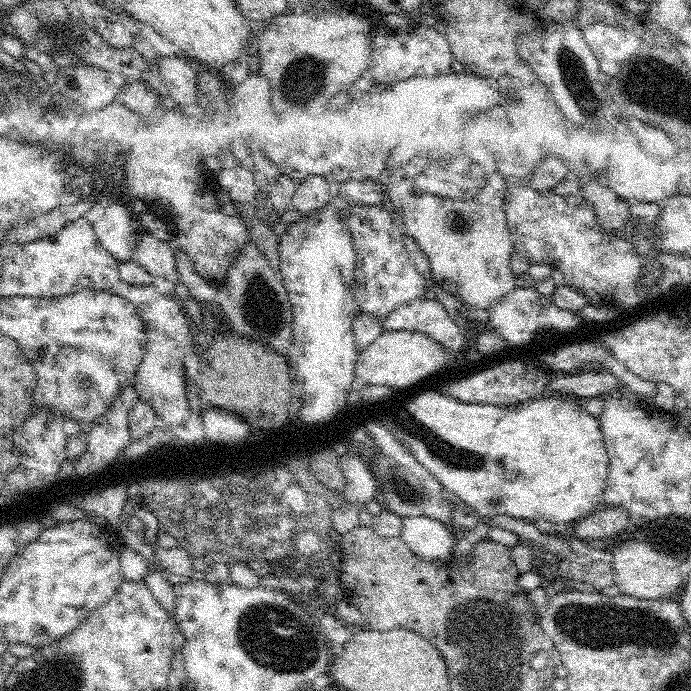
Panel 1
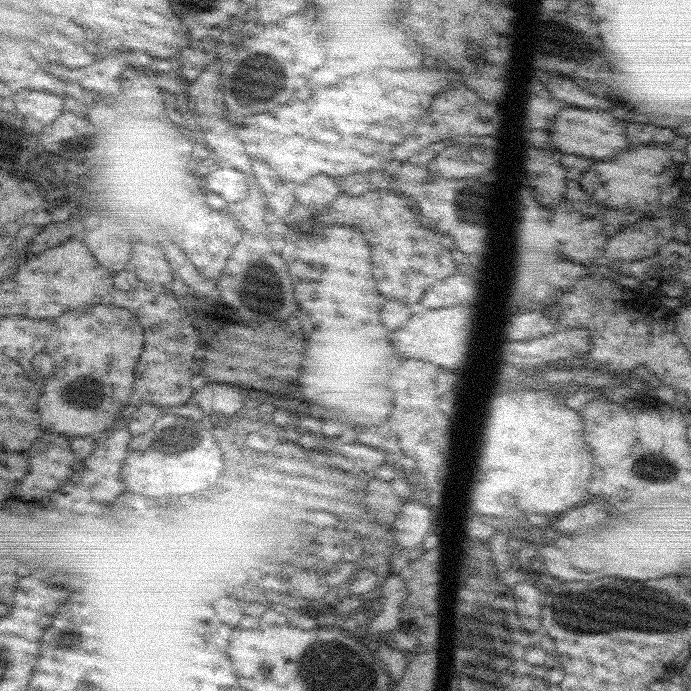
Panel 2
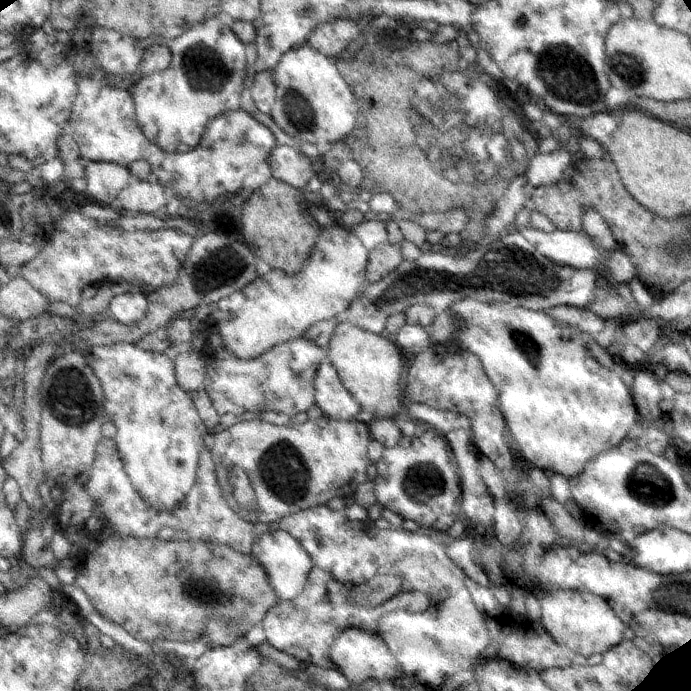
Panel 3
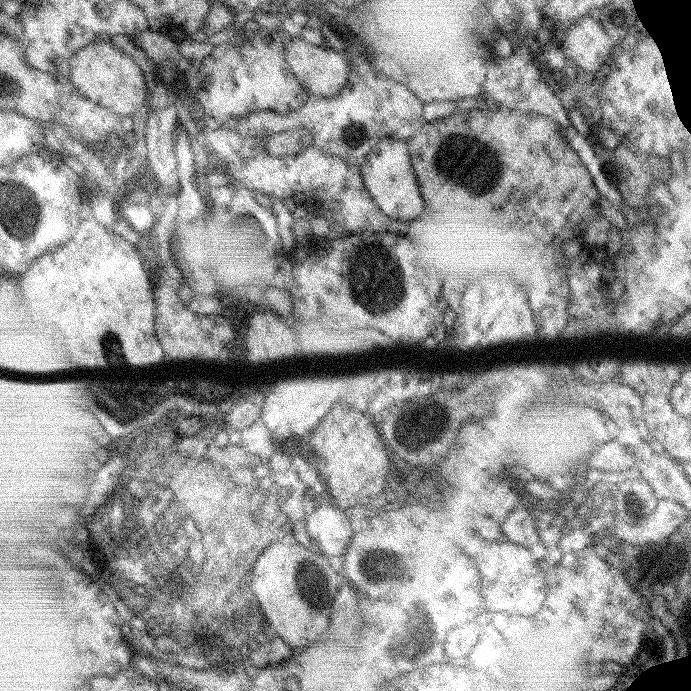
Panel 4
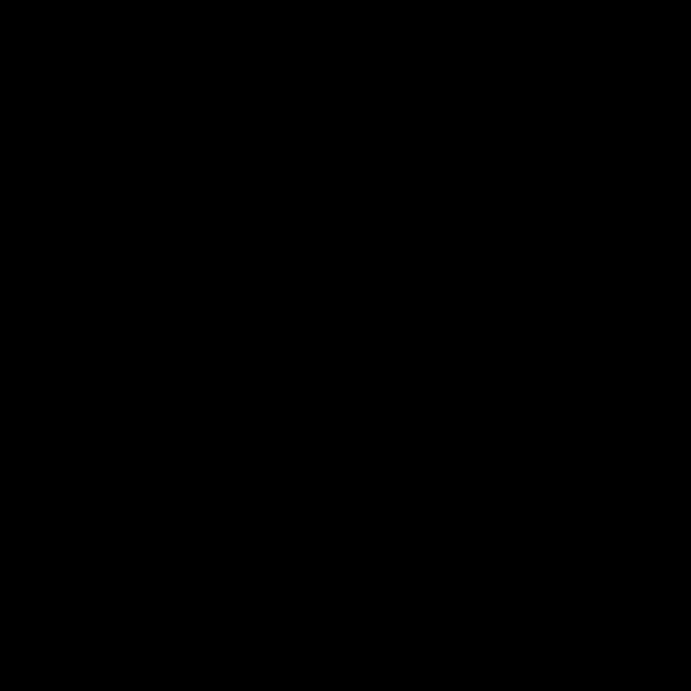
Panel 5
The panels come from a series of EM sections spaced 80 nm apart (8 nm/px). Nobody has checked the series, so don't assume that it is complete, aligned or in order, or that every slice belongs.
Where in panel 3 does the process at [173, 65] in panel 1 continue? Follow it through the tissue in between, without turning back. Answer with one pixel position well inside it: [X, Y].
[17, 297]

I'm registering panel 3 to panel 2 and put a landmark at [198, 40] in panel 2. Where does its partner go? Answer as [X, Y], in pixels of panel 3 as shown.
[2, 381]

